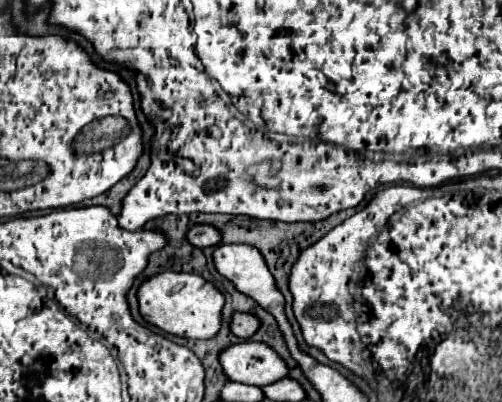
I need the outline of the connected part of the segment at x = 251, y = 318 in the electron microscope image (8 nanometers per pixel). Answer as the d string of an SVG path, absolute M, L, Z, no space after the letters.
M234 313L234 319L232 319L232 333L240 339L250 339L258 327L260 327L260 319L252 313Z

